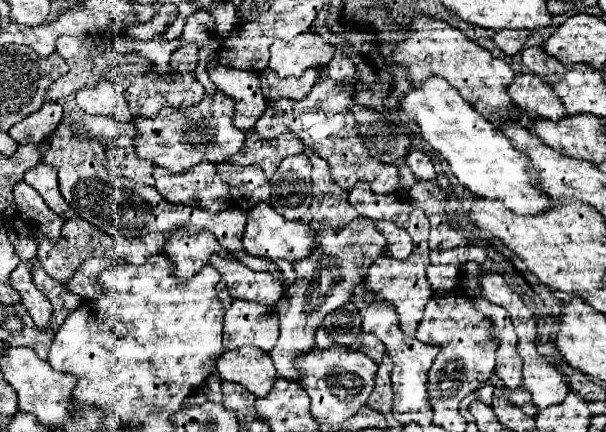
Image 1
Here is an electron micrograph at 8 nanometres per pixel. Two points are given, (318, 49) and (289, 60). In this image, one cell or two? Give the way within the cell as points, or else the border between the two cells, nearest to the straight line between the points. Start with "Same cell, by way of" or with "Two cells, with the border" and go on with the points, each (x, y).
Same cell, by way of (303, 52)

